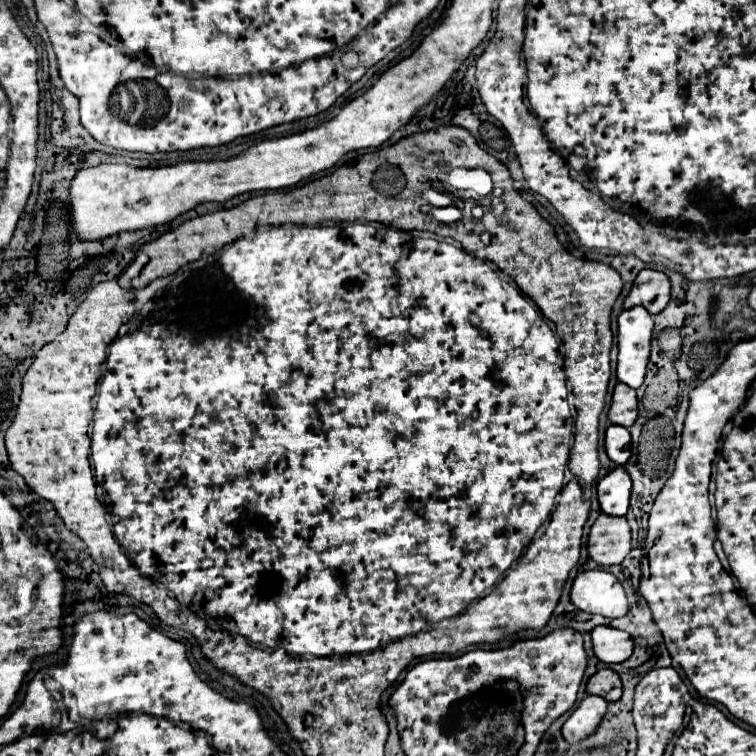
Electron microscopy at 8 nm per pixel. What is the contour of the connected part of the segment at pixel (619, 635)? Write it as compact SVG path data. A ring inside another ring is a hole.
M595 627L591 631L593 651L603 663L623 663L633 653L633 639L629 633L613 627Z

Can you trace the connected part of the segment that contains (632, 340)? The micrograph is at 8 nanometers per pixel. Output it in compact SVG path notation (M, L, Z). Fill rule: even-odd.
M645 307L625 309L619 315L619 359L617 379L633 389L639 389L645 377L653 337L653 317Z

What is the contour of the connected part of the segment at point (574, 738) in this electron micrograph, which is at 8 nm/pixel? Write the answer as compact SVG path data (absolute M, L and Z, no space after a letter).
M587 695L573 715L563 725L563 737L567 743L579 743L593 735L607 713L607 701L597 695Z

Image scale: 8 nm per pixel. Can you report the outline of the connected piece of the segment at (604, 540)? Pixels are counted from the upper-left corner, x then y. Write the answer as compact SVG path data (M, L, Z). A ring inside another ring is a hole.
M601 513L591 527L587 549L599 565L621 563L631 551L631 527L627 519Z

